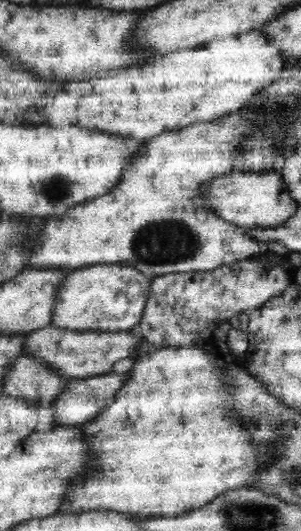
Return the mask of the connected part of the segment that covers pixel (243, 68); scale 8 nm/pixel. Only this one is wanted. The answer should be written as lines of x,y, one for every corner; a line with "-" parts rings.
253,30
230,37
216,39
198,48
176,51
174,53
155,56
154,63
144,65
142,73
138,67
132,67
124,73
110,73
106,79
90,79
80,83
68,83
64,89
50,93
48,99
42,99
40,109
32,113
34,123
48,123
52,127
67,128
70,125
102,129
127,138
150,140
166,131
178,131
198,121
214,121
222,115
240,110
260,89
276,83
276,79
284,71
284,57
276,42
272,42
266,34

